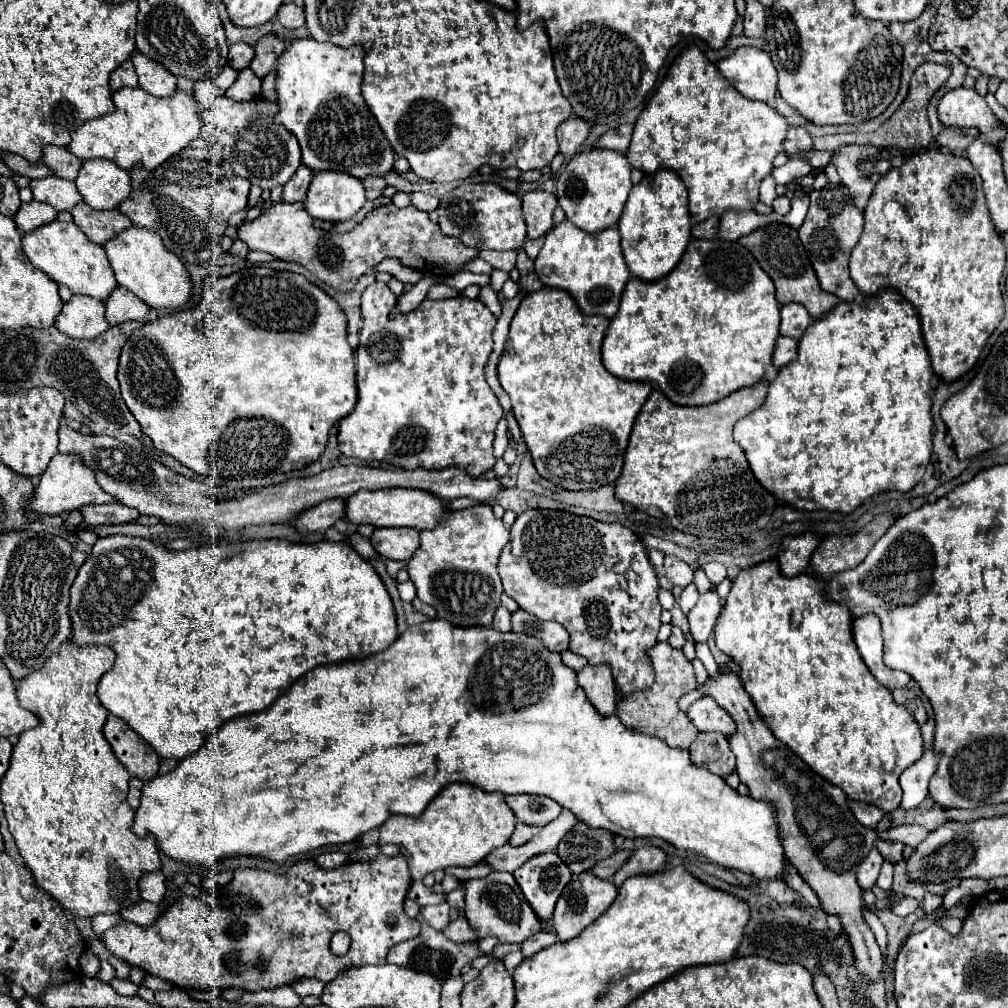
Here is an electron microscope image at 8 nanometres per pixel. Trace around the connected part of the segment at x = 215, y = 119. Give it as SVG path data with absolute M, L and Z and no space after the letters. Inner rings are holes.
M227 96L217 98L209 108L201 112L203 116L203 140L209 144L219 144L223 148L223 160L227 160L233 172L247 178L251 184L271 190L285 184L301 164L301 150L297 138L273 122L279 106L273 100L257 98L253 102L235 102Z

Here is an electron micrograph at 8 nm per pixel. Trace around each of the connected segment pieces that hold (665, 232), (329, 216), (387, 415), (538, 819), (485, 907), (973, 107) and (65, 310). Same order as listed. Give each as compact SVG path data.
M657 170L653 174L645 174L643 180L631 188L623 214L619 218L619 232L621 232L623 256L629 266L631 276L639 280L659 280L667 276L675 268L687 242L691 240L691 216L687 210L687 188L681 182L679 174L673 170Z
M315 172L305 200L305 210L319 220L349 220L365 204L365 188L359 178L343 172Z
M373 282L367 286L367 290L361 296L361 310L363 310L363 328L359 332L359 346L355 350L355 360L357 360L357 390L359 390L359 400L355 410L345 416L339 422L339 450L347 458L357 458L357 460L383 460L393 464L395 468L427 468L427 470L441 470L449 466L457 466L465 470L469 476L481 476L487 470L493 468L495 456L493 456L493 438L495 438L495 426L503 418L503 408L499 406L495 394L485 382L483 376L483 366L493 350L493 338L491 332L497 324L497 318L489 312L489 308L479 302L479 300L467 300L467 298L445 298L445 300L425 300L421 306L407 314L393 314L393 308L397 304L397 296L387 288L385 282Z
M517 794L517 796L505 796L505 802L509 804L509 808L513 810L519 822L533 824L533 826L547 826L563 810L557 802L553 802L547 796Z
M491 872L481 880L463 882L465 890L465 918L473 926L477 940L495 936L499 942L521 944L537 932L545 932L551 926L551 920L541 920L525 900L521 888L517 886L513 874L509 872Z
M955 88L949 90L937 106L939 120L945 126L959 126L959 128L979 128L983 134L991 138L997 146L1005 138L1005 128L995 118L991 108L987 106L985 98L975 90Z
M73 294L69 302L63 304L55 326L71 338L97 338L109 328L105 320L105 306L101 300Z

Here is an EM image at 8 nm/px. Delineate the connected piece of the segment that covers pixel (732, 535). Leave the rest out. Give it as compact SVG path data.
M761 380L757 382L757 386L737 390L729 394L729 398L723 398L721 402L713 402L709 406L677 406L669 402L661 394L661 390L653 390L633 424L623 472L615 484L615 496L621 502L633 504L645 514L673 526L675 530L693 534L697 538L739 540L757 530L763 530L775 510L777 500L753 476L745 452L731 436L731 428L739 418L751 414L763 404L767 388L769 382Z

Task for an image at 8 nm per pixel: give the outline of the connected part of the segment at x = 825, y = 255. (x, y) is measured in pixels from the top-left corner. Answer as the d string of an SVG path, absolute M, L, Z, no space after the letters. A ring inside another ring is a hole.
M829 184L821 190L811 190L809 198L811 204L805 222L799 228L799 240L803 242L809 254L821 288L845 302L855 302L859 298L859 290L849 276L849 254L861 236L863 212L855 208L847 188L839 184Z

